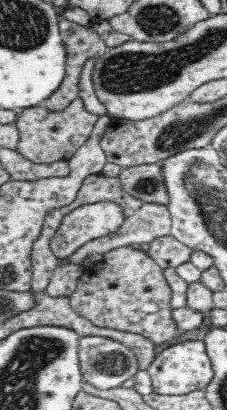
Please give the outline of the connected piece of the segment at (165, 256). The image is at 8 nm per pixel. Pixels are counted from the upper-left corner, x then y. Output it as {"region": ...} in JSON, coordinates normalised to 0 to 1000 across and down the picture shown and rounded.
{"region":[[[758,571],[692,578],[634,600],[652,622],[722,656],[775,654],[837,637],[850,607],[784,588]]]}

